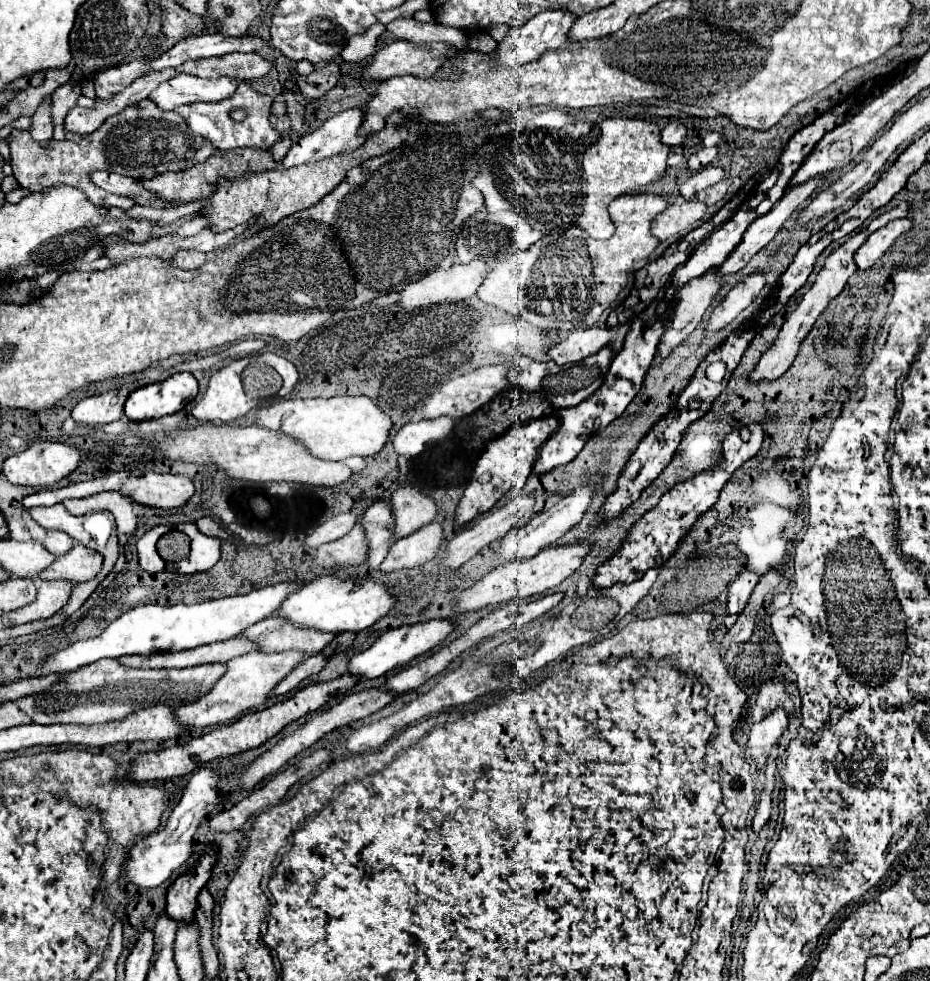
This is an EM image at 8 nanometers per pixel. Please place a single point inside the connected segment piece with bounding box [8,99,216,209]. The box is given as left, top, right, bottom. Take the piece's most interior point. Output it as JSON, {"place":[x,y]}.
{"place":[142,141]}

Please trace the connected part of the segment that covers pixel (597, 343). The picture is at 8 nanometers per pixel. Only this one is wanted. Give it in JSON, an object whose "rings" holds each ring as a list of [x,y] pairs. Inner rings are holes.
{"rings":[[[600,327],[574,329],[574,331],[570,331],[570,335],[564,341],[550,347],[548,357],[558,365],[578,363],[578,361],[598,353],[612,339],[614,339],[614,329],[600,329]]]}

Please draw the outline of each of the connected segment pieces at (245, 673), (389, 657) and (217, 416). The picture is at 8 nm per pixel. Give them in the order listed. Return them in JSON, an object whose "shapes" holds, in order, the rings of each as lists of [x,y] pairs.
{"shapes":[[[[246,653],[242,657],[230,659],[226,675],[212,687],[210,693],[206,693],[200,701],[184,705],[174,709],[176,719],[188,727],[208,727],[208,725],[224,725],[228,721],[234,721],[242,717],[246,711],[252,711],[254,707],[266,703],[270,697],[274,685],[282,681],[292,669],[296,669],[306,655],[302,653]]],[[[442,619],[442,621],[426,621],[422,625],[402,625],[398,629],[390,629],[386,631],[370,649],[358,653],[356,657],[350,659],[350,667],[348,671],[362,677],[362,679],[374,679],[374,677],[380,677],[392,669],[398,669],[398,667],[404,667],[408,665],[414,657],[430,651],[432,647],[440,645],[454,629],[454,621],[450,619]]],[[[252,357],[238,359],[210,377],[204,397],[192,409],[192,415],[198,421],[230,423],[254,409],[250,407],[250,399],[246,397],[240,381],[240,373],[250,361]]]]}

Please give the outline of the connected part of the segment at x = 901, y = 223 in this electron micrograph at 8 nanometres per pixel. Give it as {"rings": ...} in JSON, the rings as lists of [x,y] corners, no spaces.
{"rings":[[[894,219],[888,225],[884,225],[878,231],[874,231],[854,255],[856,267],[860,271],[870,269],[888,251],[888,247],[896,241],[896,237],[906,233],[910,227],[912,227],[910,219]]]}

